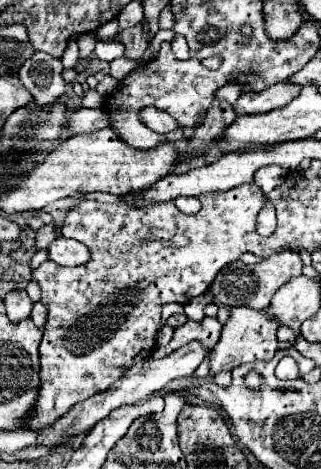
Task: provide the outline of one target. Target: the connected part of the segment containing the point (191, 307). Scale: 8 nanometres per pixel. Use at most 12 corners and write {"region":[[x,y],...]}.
{"region":[[211,292],[185,304],[189,320],[203,320],[205,306],[213,302]]}

